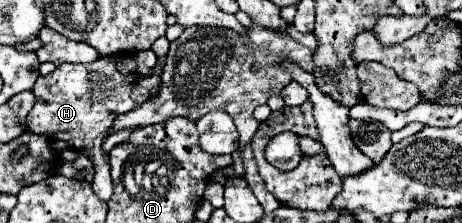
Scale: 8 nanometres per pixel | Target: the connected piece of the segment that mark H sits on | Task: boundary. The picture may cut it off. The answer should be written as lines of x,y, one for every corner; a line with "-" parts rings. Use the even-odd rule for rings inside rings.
100,56
96,62
90,64
62,64
52,74
40,76
32,88
36,104
26,118
30,132
44,134
52,140
64,140
70,144
70,148
86,154
94,162
96,174
90,186
92,192
102,198
102,202
108,202
112,196
108,156
100,148
106,130
112,126
112,120
118,114
130,112
132,108
140,106
160,82
160,74
122,74
118,70
118,62
122,58
124,56

